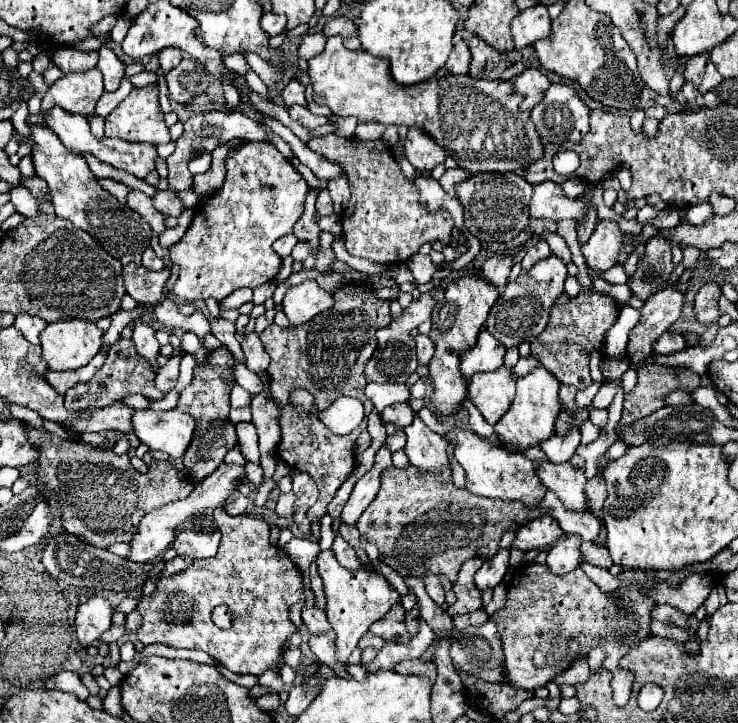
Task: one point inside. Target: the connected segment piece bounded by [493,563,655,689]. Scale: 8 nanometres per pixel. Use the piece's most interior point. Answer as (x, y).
(542, 609)

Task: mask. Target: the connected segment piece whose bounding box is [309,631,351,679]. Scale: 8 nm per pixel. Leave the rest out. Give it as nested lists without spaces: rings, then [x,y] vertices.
[[[333,631],[325,633],[325,637],[309,637],[309,647],[323,665],[327,665],[335,671],[337,677],[341,677],[341,679],[351,677],[347,673],[347,665],[339,663],[339,659],[337,659],[337,645],[335,645],[335,633]]]

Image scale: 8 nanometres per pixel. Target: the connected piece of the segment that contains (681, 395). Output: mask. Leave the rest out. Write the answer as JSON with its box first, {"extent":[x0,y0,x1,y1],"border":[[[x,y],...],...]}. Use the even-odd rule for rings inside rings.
{"extent":[665,389,693,405],"border":[[[673,389],[665,395],[665,405],[689,405],[693,403],[693,397],[681,389]]]}

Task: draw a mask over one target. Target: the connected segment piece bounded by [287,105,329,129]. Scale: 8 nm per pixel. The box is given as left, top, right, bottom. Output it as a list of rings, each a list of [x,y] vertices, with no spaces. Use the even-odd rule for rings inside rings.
[[[293,105],[293,107],[289,107],[287,111],[289,111],[289,115],[291,115],[291,119],[293,119],[293,121],[301,123],[301,125],[303,125],[303,127],[307,127],[307,129],[313,129],[313,127],[325,125],[325,123],[329,121],[327,117],[313,115],[313,113],[311,113],[307,107],[303,107],[303,105]]]

